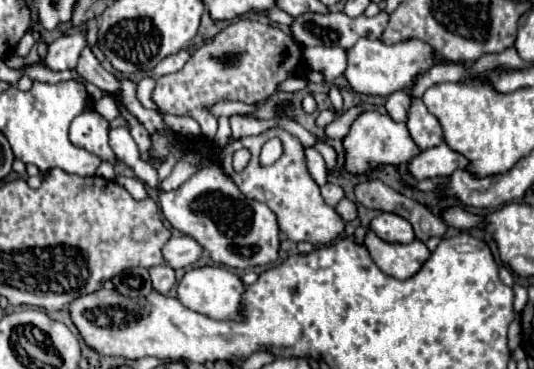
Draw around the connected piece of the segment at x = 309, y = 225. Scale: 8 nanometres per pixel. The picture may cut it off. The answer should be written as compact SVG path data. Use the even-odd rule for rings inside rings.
M268 129L266 133L258 135L258 137L244 137L244 139L236 139L224 147L216 147L210 139L206 137L198 137L198 139L176 139L172 137L168 131L154 131L150 135L150 141L152 141L152 149L150 149L150 157L152 157L152 167L156 169L158 165L162 165L162 161L168 159L170 151L174 151L178 145L184 147L184 151L196 151L200 147L204 147L204 153L208 159L216 161L220 165L220 169L230 177L234 179L234 183L238 185L238 189L250 197L250 199L256 199L260 203L266 203L278 217L278 223L280 223L280 231L290 239L290 241L308 241L312 245L326 245L326 243L332 243L344 229L344 221L340 219L340 215L332 209L332 207L326 207L322 195L320 195L320 187L314 183L314 179L310 177L308 173L308 167L306 167L306 157L304 157L304 147L302 143L290 135L288 131L284 129ZM272 137L280 137L282 143L284 143L284 153L282 157L270 165L270 167L264 167L260 163L260 149L262 145L272 139ZM240 147L246 147L250 149L252 153L252 159L248 163L248 167L242 171L242 173L236 173L232 169L232 153Z

